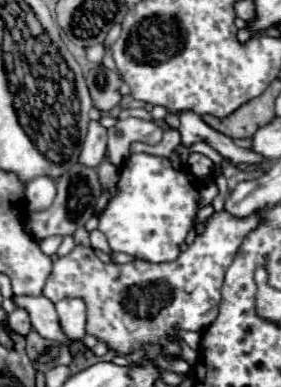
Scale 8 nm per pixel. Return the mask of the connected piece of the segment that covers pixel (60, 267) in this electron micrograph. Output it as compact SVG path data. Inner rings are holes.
M218 212L206 222L206 230L202 236L198 236L174 262L164 262L164 264L152 264L144 260L134 260L130 264L114 264L114 262L104 264L92 248L76 246L70 254L54 262L52 274L44 286L44 296L52 302L62 298L72 298L72 296L84 296L84 302L88 304L86 332L106 342L108 348L116 354L134 352L146 342L160 344L166 354L180 354L180 346L176 342L166 340L166 336L176 334L176 328L198 332L202 326L210 326L216 320L224 274L232 264L244 236L252 228L256 228L258 222L260 222L260 214L248 216L248 220L236 220L234 216L228 216L228 212Z

